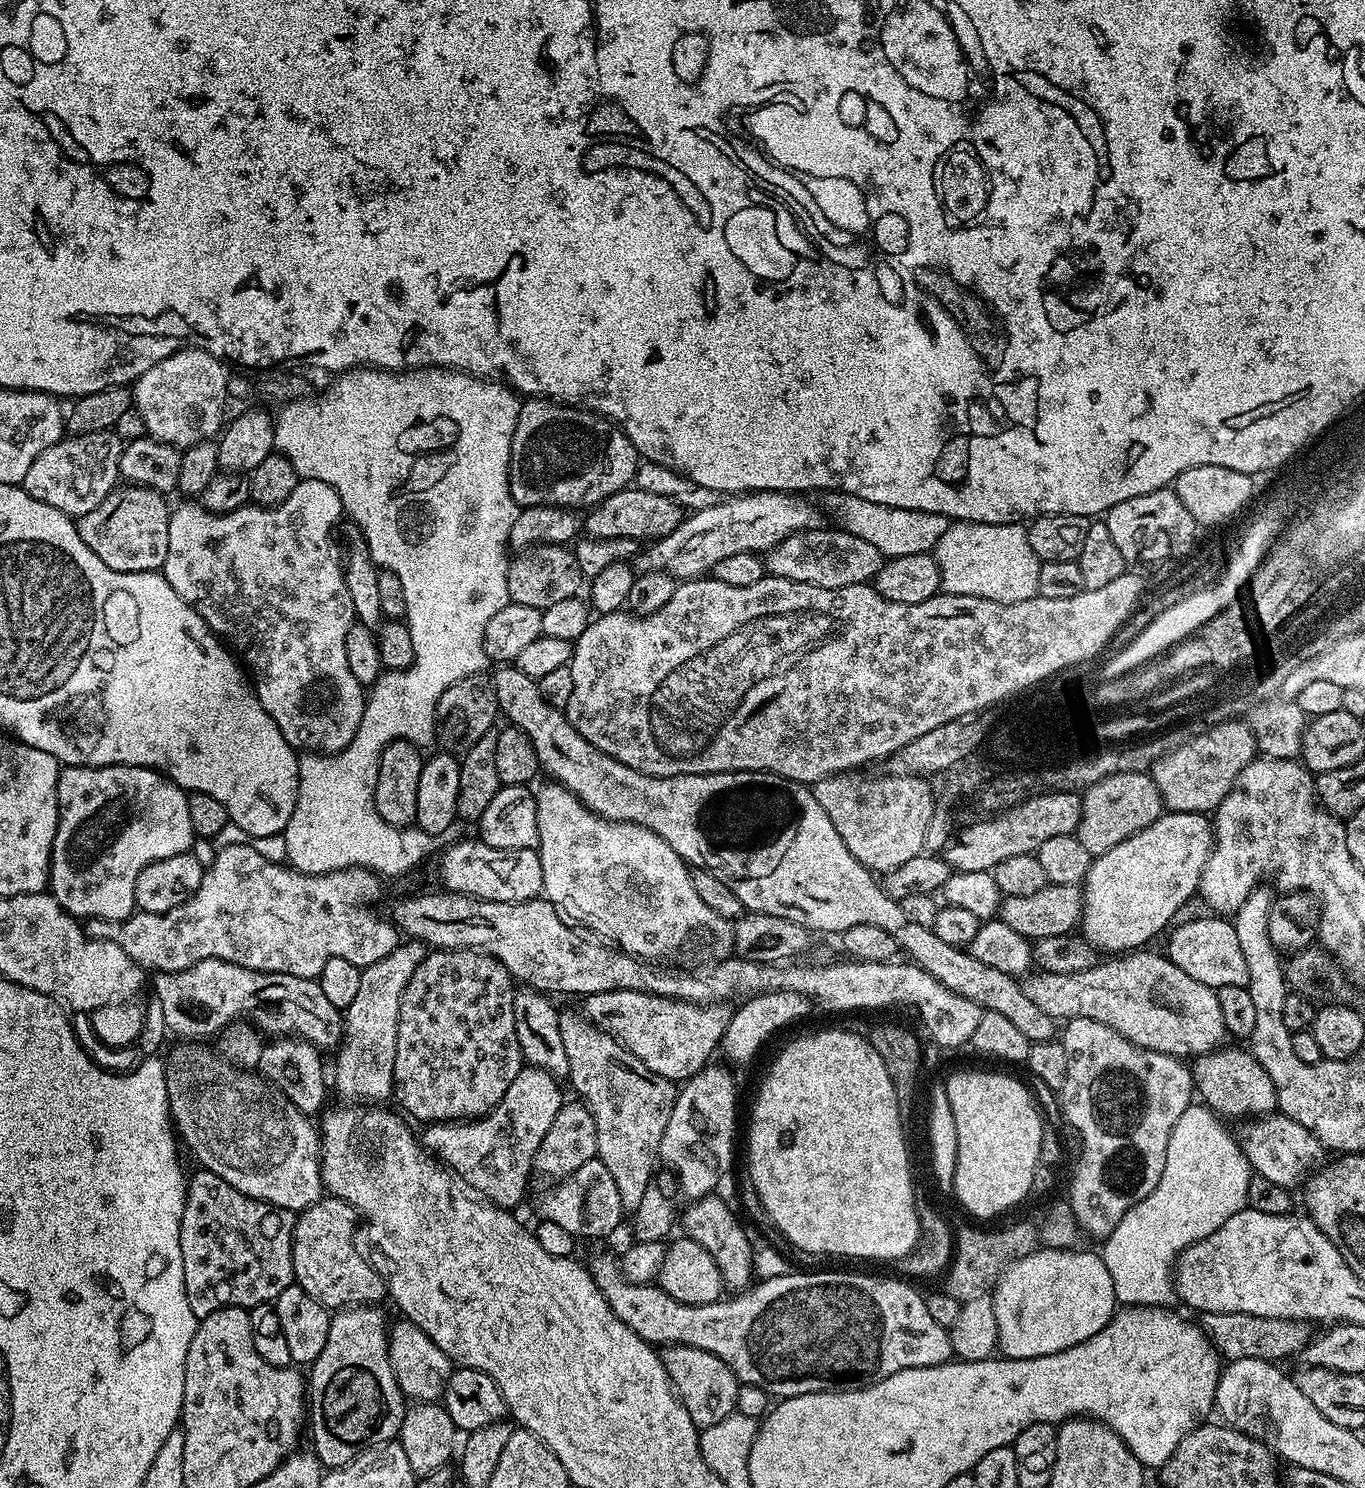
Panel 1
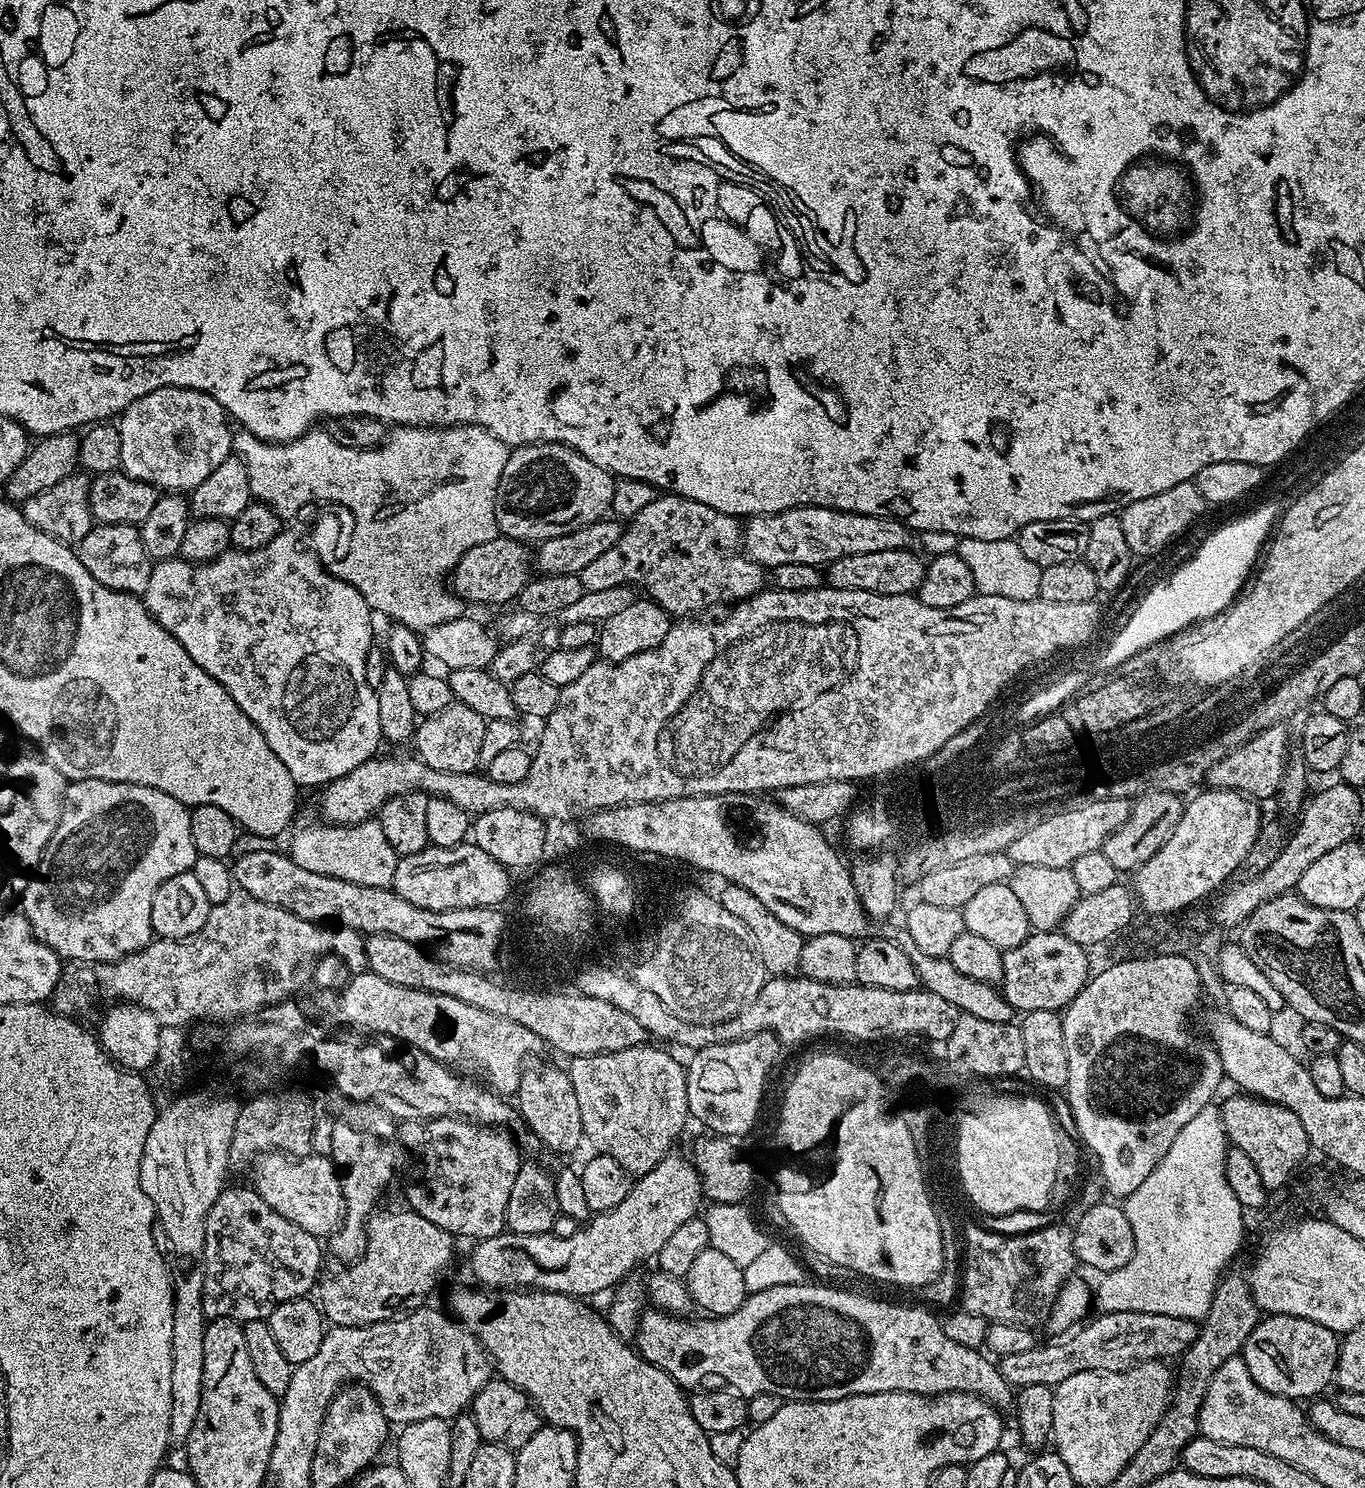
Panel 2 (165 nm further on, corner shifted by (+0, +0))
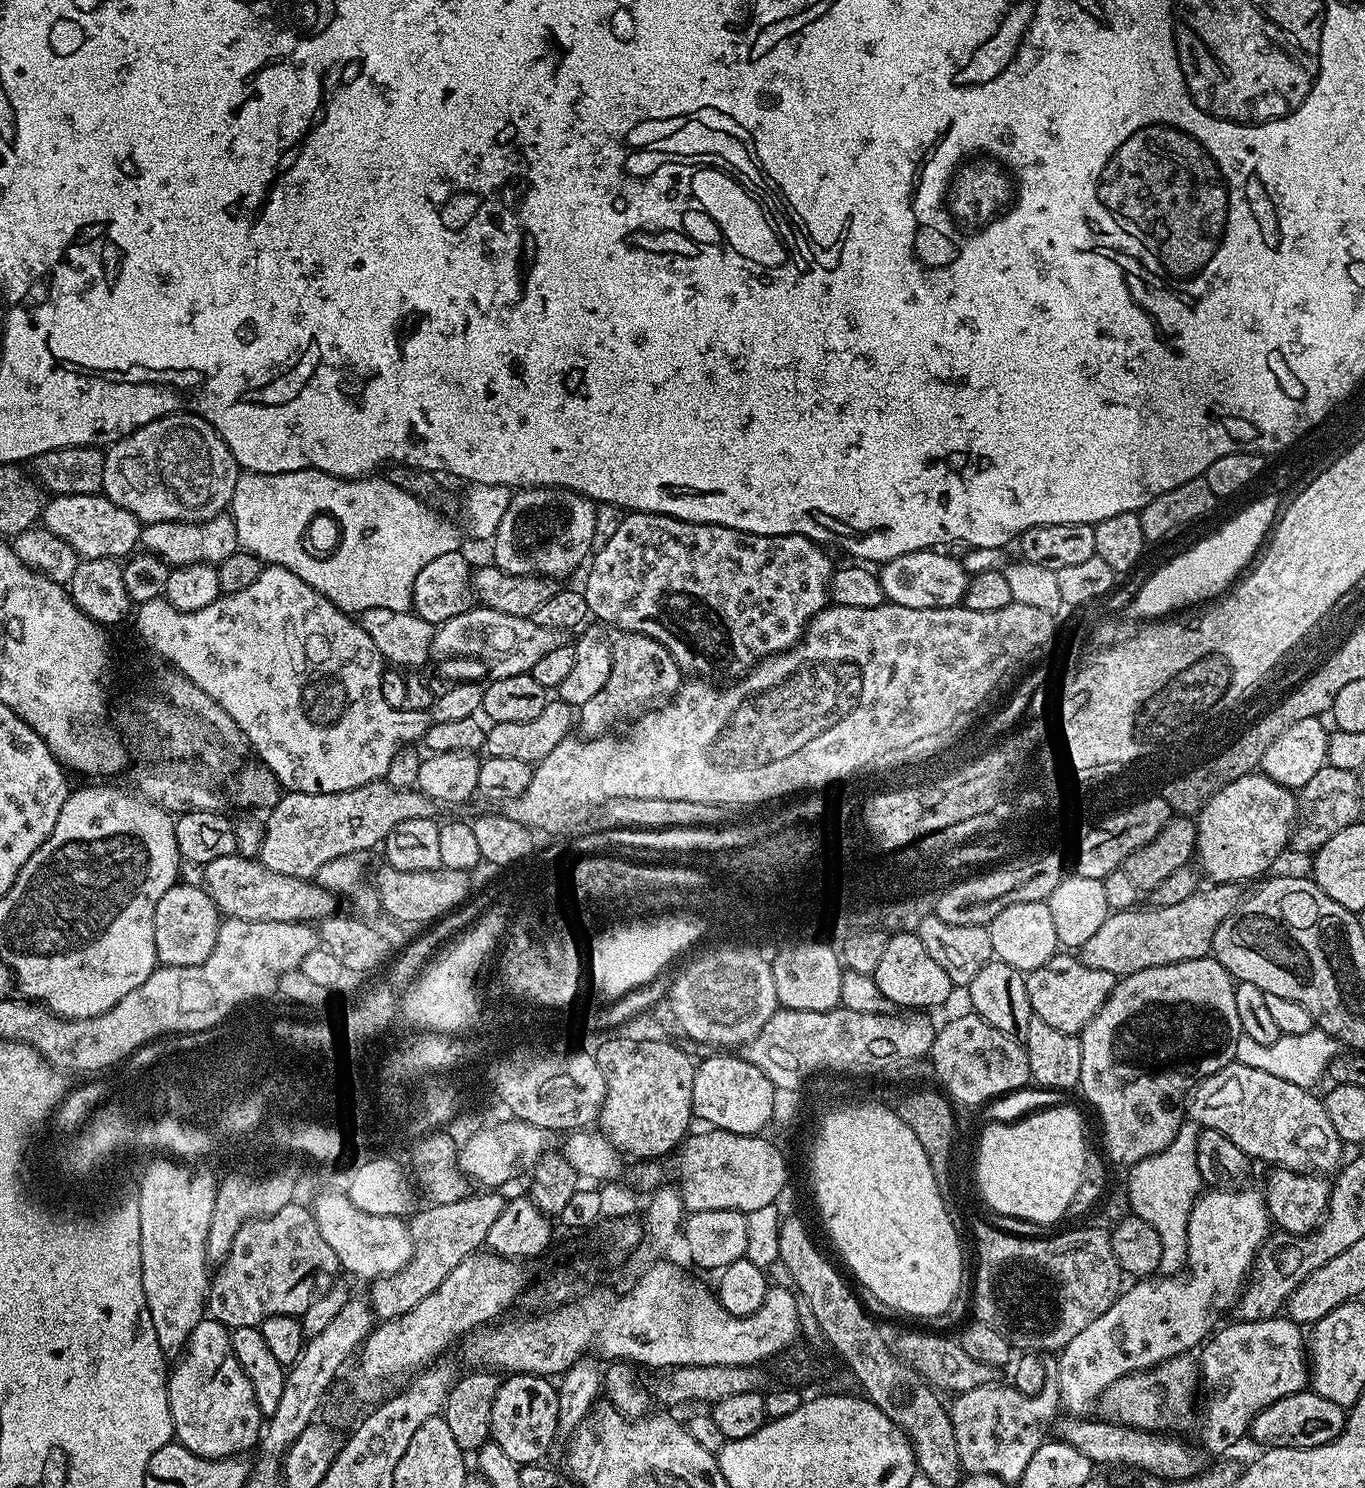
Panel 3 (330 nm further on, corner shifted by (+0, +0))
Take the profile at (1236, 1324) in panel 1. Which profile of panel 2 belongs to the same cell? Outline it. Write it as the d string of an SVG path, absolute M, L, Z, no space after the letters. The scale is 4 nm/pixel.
M1100 1312L1094 1316L1083 1326L1077 1327L1067 1338L1057 1339L1060 1340L1057 1344L1040 1342L1030 1350L999 1357L998 1367L1002 1378L1006 1378L1006 1382L1016 1390L1026 1386L1046 1386L1053 1389L1074 1374L1121 1372L1137 1368L1151 1360L1168 1362L1171 1361L1171 1356L1179 1358L1184 1355L1198 1331L1197 1321L1170 1318L1170 1314Z

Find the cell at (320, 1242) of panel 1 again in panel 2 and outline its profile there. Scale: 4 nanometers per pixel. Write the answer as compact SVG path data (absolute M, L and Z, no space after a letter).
M403 1211L373 1212L368 1217L368 1245L360 1259L341 1267L337 1276L319 1281L318 1303L329 1325L366 1326L425 1307L424 1299L452 1260L454 1237L417 1212Z

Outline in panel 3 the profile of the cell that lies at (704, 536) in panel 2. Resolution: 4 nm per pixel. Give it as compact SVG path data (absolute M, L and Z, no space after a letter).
M628 512L623 517L618 530L611 535L610 542L598 549L587 565L588 577L584 580L582 591L586 598L586 606L593 617L597 616L599 623L604 626L613 624L620 632L646 634L646 638L654 638L670 650L674 662L680 667L681 673L692 678L699 678L709 682L735 682L746 675L751 668L756 667L767 656L774 656L792 648L804 635L808 623L815 618L823 608L829 607L829 584L832 581L834 563L827 556L825 549L815 540L807 540L805 536L763 536L739 532L726 526L717 524L691 524L678 518L670 518L662 514L649 512Z

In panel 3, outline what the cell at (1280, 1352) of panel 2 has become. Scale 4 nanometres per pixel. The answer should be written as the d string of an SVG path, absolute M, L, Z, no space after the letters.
M1283 1315L1273 1316L1270 1320L1242 1320L1231 1323L1225 1323L1203 1345L1204 1353L1198 1356L1202 1388L1203 1391L1204 1388L1208 1391L1208 1405L1204 1408L1202 1444L1212 1454L1234 1447L1243 1436L1246 1436L1252 1419L1266 1406L1278 1402L1278 1398L1305 1391L1310 1384L1310 1352L1306 1347L1306 1332L1301 1325Z

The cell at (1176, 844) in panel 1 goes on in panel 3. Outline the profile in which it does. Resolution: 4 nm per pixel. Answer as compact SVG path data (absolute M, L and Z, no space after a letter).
M1253 774L1230 782L1198 813L1195 855L1198 860L1200 856L1199 871L1208 875L1212 884L1235 884L1263 877L1284 848L1286 852L1289 847L1297 815L1297 793L1266 775Z

